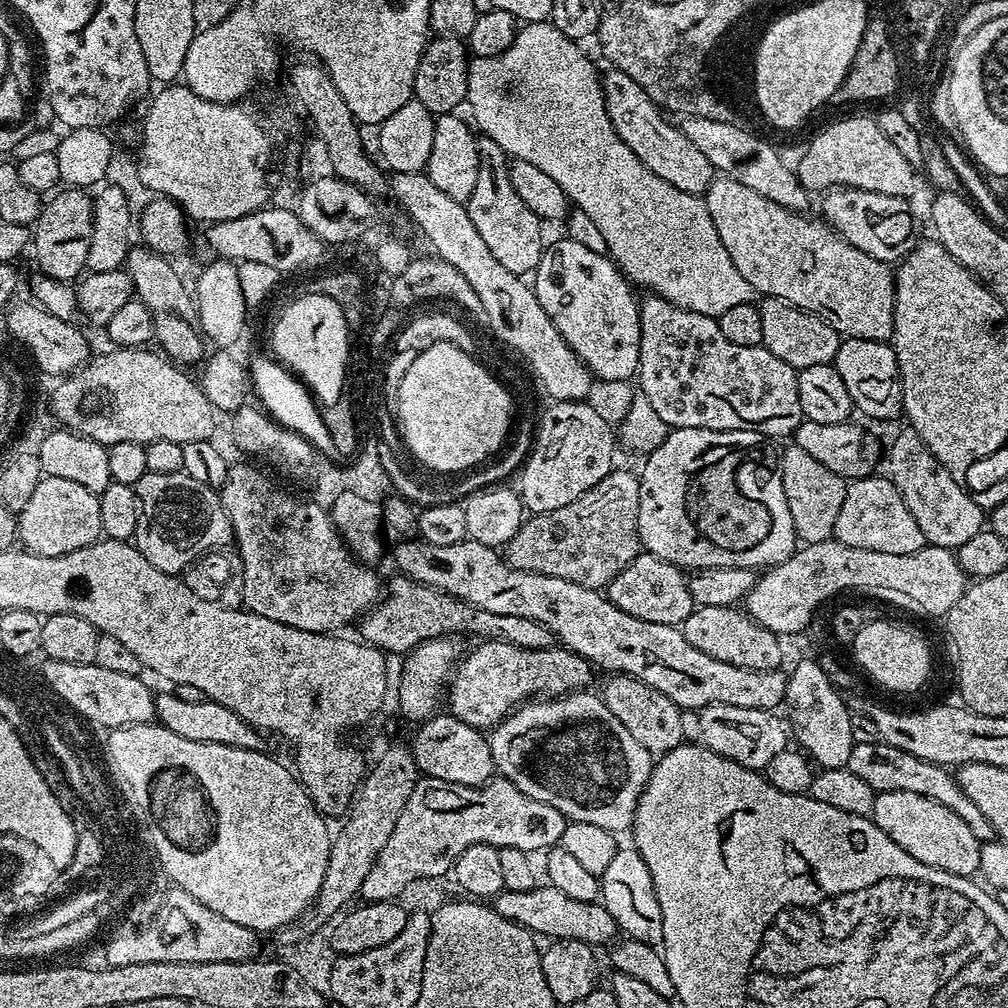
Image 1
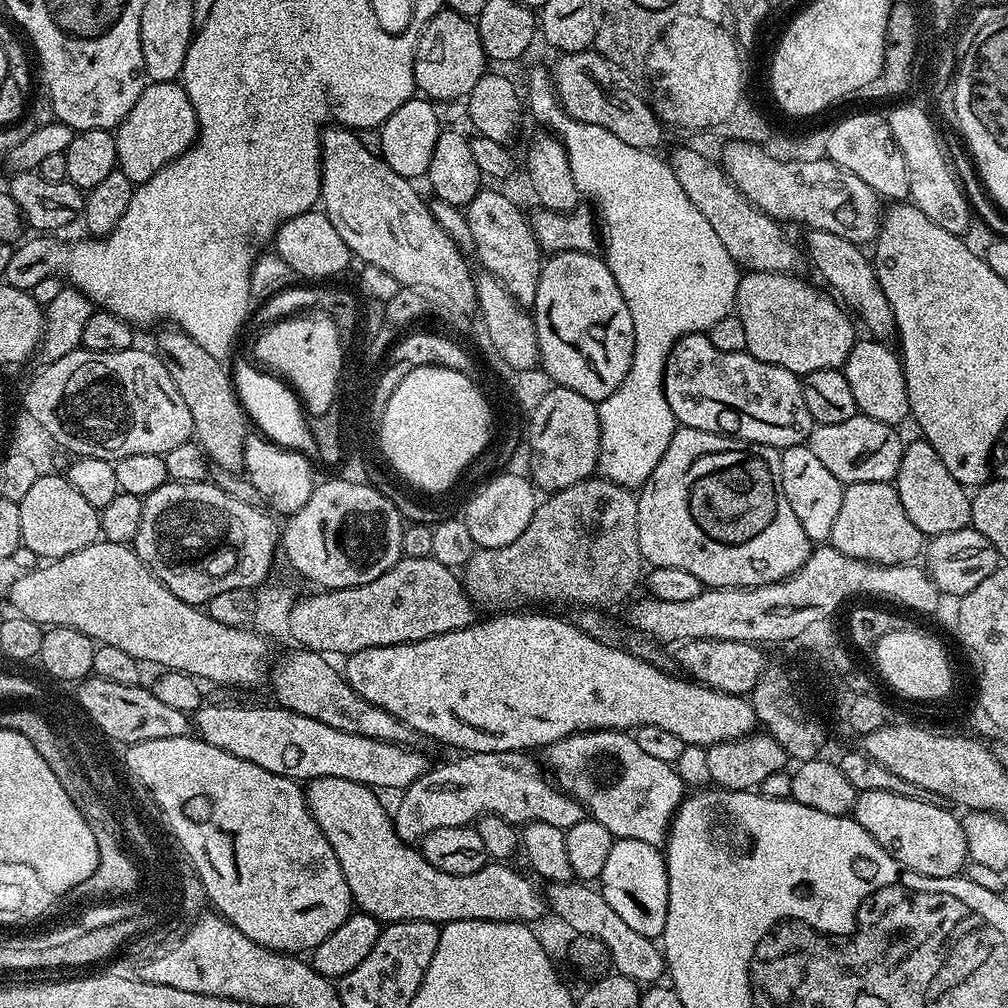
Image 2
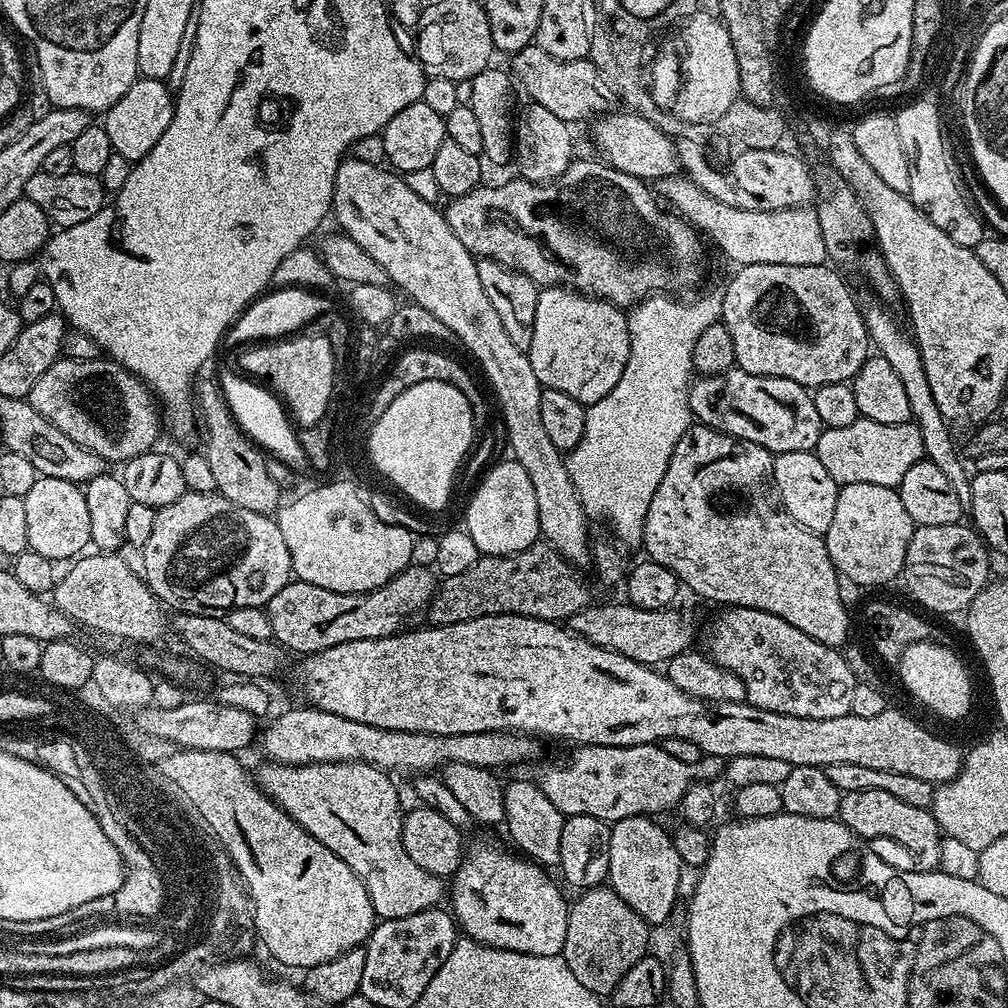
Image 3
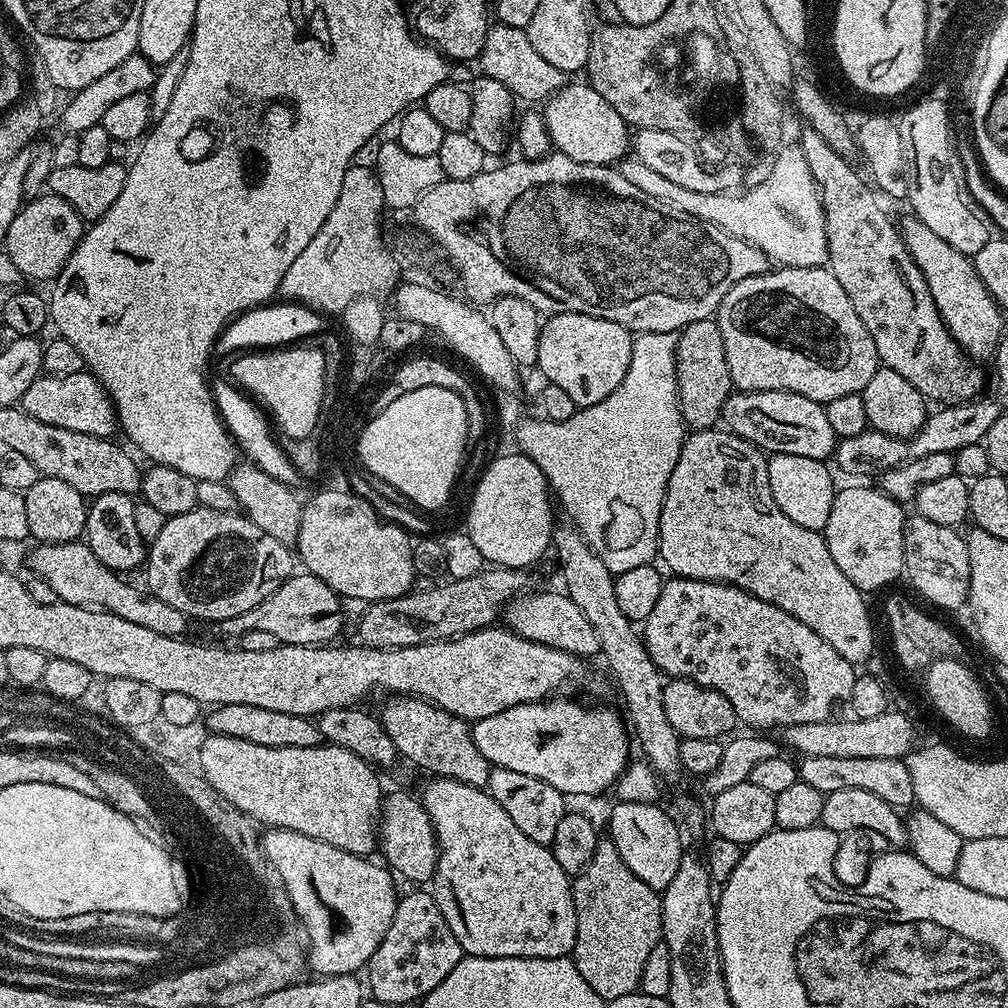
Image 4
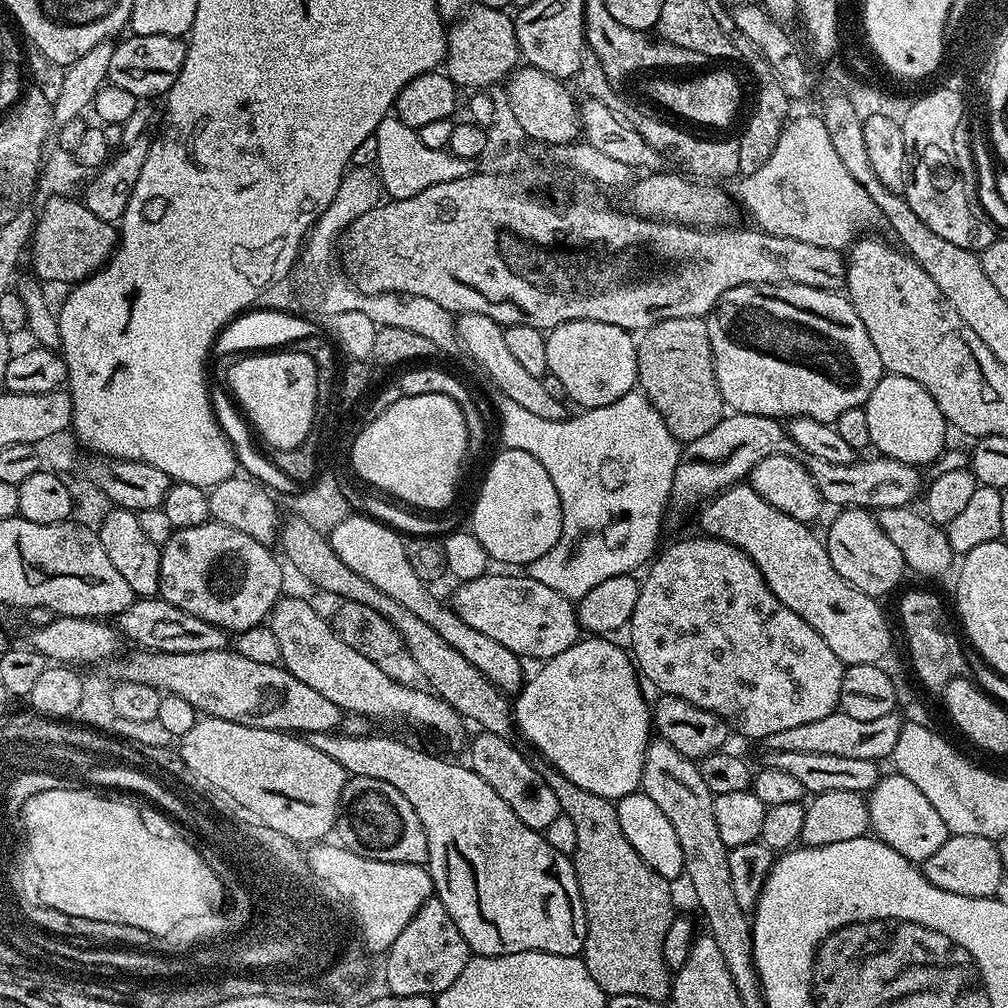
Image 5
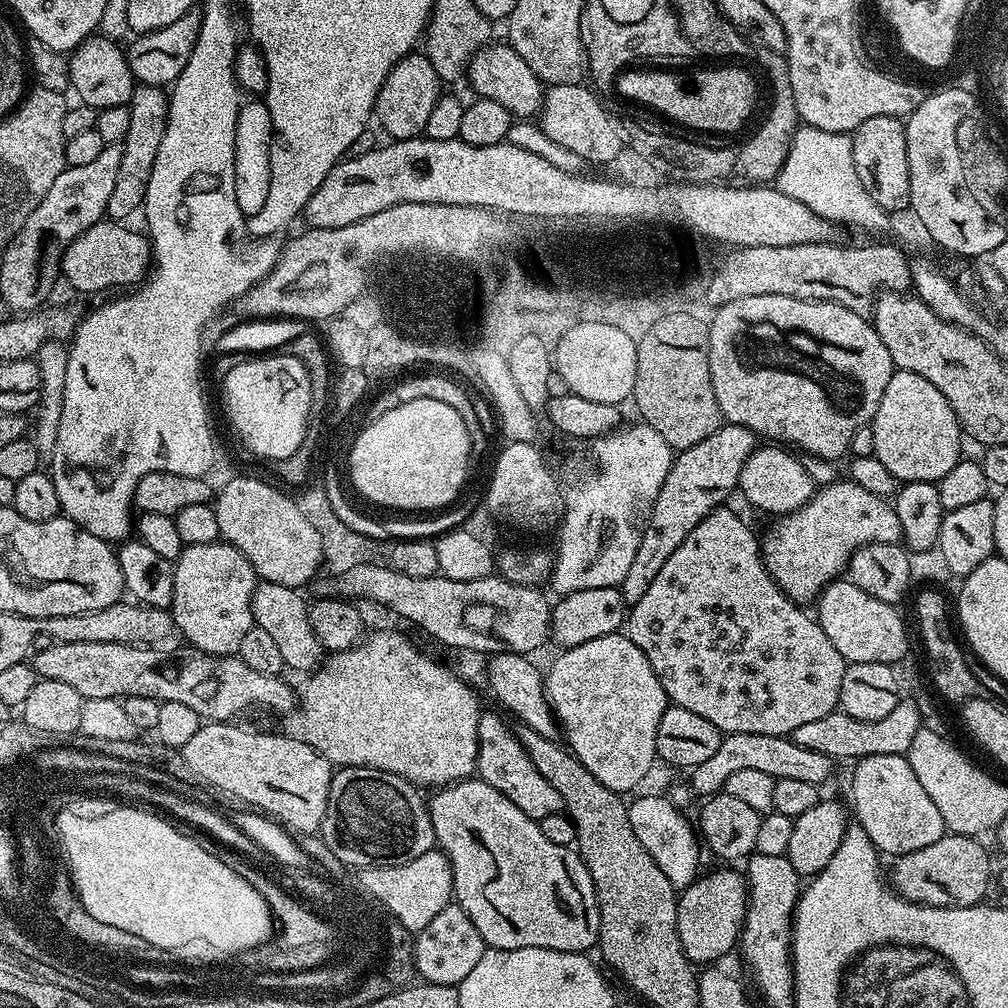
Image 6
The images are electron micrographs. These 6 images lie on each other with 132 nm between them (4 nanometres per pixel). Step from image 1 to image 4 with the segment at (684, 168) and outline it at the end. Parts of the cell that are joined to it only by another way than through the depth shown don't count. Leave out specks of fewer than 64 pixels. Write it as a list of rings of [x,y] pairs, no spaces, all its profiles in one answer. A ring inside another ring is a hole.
[[[493,23],[486,34],[486,42],[478,57],[480,72],[492,79],[497,79],[512,91],[516,98],[524,100],[547,101],[566,83],[566,74],[558,70],[558,66],[550,66],[534,46],[530,46],[530,38],[523,28]]]

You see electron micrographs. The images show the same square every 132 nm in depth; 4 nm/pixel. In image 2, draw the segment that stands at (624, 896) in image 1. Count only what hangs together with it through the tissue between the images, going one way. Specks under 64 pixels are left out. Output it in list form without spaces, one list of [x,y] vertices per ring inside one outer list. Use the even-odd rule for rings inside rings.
[[[634,838],[613,839],[606,867],[598,881],[598,891],[614,909],[614,914],[646,938],[663,937],[668,913],[668,862],[665,853],[650,842],[638,842]]]

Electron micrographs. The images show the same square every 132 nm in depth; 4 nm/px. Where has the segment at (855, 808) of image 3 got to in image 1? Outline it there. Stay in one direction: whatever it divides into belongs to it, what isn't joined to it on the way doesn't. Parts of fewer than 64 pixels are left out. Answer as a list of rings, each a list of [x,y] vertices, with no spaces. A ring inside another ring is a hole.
[[[910,790],[878,792],[870,819],[894,843],[902,846],[910,858],[918,858],[918,862],[926,862],[926,866],[969,878],[979,873],[982,841],[974,838],[970,826],[966,826],[966,822],[962,822],[954,810],[946,810],[946,806],[930,798],[922,798],[922,794],[910,794]]]

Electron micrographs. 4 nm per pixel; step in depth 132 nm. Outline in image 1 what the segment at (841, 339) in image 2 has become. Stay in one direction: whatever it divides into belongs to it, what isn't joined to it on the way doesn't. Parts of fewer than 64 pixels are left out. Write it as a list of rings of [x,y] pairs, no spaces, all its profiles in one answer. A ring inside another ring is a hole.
[[[764,298],[759,301],[758,307],[762,314],[762,338],[764,339],[762,347],[770,350],[774,358],[782,358],[782,362],[797,370],[806,366],[831,364],[835,361],[842,337],[825,320],[809,312],[803,312],[784,300]]]

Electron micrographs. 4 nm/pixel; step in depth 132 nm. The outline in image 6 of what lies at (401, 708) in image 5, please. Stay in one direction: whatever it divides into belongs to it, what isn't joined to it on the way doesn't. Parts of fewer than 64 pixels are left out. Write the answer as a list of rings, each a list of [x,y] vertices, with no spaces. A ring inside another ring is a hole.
[[[269,580],[257,583],[252,595],[252,618],[255,627],[266,630],[266,634],[271,634],[274,642],[278,642],[285,669],[308,674],[321,663],[322,649],[310,626],[308,604],[300,595],[295,588],[278,586]]]

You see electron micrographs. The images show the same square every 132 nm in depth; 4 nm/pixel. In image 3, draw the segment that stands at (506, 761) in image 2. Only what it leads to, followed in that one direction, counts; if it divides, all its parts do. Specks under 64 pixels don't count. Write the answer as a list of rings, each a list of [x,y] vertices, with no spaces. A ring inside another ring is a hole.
[[[659,743],[639,744],[625,748],[585,744],[577,747],[575,751],[576,753],[569,760],[556,760],[553,764],[542,765],[534,776],[534,782],[542,790],[542,794],[546,794],[550,802],[554,802],[554,806],[565,818],[578,814],[590,814],[590,818],[615,822],[622,818],[656,814],[652,812],[668,812],[681,803],[692,784],[714,781],[715,776],[719,777],[723,773],[725,765],[721,757],[706,755],[701,755],[700,761],[696,764],[682,762],[666,754],[666,750]]]

